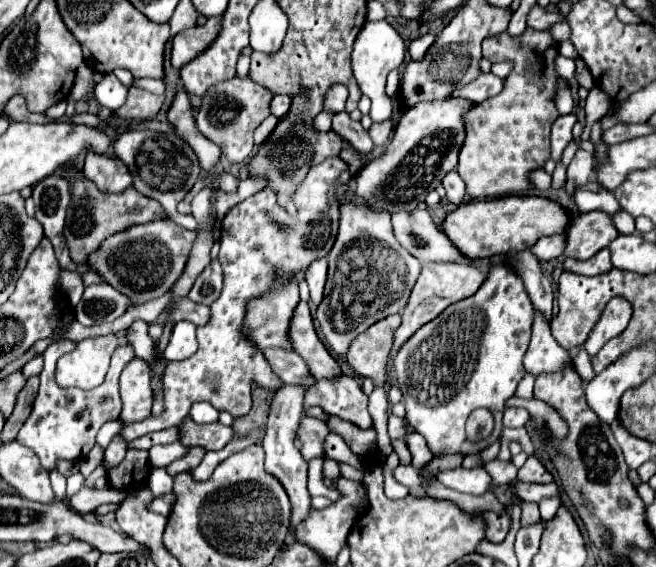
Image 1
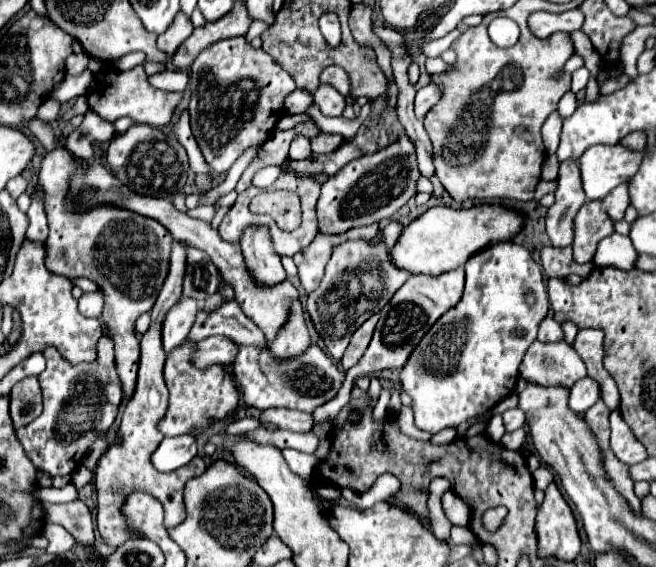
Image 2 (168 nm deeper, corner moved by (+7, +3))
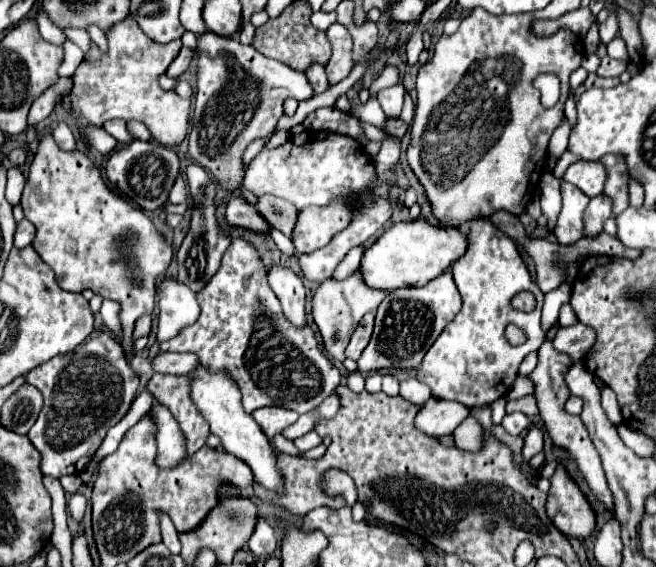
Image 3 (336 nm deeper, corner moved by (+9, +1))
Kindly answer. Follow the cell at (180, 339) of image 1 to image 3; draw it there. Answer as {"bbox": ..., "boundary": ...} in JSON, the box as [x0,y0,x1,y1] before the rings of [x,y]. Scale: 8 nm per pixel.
{"bbox":[158,279,200,341],"boundary":[[[166,279],[162,289],[158,291],[160,305],[160,325],[158,325],[158,341],[174,339],[188,323],[200,317],[200,307],[196,303],[196,295],[176,279]]]}

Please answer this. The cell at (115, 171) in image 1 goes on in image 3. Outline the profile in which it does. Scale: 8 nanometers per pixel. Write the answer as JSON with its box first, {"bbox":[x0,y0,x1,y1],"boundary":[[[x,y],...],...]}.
{"bbox":[54,123,76,151],"boundary":[[[58,123],[54,129],[54,139],[58,143],[60,149],[64,151],[74,151],[76,149],[76,137],[72,133],[72,129],[66,123]]]}

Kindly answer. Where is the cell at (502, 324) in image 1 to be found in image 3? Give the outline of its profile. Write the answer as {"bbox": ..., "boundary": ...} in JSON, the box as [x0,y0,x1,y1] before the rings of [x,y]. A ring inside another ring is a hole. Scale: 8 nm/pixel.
{"bbox":[416,221,546,409],"boundary":[[[470,221],[466,227],[466,237],[466,253],[450,267],[462,295],[462,309],[426,351],[420,367],[416,369],[416,379],[426,383],[432,391],[432,397],[436,399],[458,401],[468,409],[478,409],[508,395],[518,377],[522,359],[530,351],[538,351],[540,343],[546,339],[540,321],[544,293],[532,281],[532,275],[522,261],[516,243],[490,221]],[[520,291],[532,291],[536,295],[538,305],[532,313],[512,307],[512,297]],[[508,323],[518,325],[526,333],[528,339],[524,345],[512,347],[506,341],[504,329]]]}

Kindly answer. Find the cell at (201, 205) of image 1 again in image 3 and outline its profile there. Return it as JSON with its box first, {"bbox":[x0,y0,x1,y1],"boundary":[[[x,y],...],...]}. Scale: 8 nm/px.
{"bbox":[170,177,188,203],"boundary":[[[178,177],[176,183],[174,183],[174,189],[170,193],[170,203],[182,203],[182,201],[186,201],[186,197],[188,197],[186,183],[184,183],[182,177]]]}

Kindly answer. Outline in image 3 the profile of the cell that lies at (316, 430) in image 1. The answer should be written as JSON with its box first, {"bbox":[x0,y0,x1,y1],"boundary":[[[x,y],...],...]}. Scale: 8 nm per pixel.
{"bbox":[252,407,298,437],"boundary":[[[264,407],[264,409],[256,409],[252,413],[252,417],[256,419],[256,423],[262,427],[262,431],[272,437],[276,433],[282,433],[286,427],[290,427],[298,415],[294,411],[288,411],[284,407]]]}

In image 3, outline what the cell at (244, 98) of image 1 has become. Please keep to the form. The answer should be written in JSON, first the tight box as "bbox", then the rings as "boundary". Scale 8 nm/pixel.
{"bbox":[188,31,314,191],"boundary":[[[204,31],[198,37],[196,55],[198,87],[194,117],[190,121],[188,153],[222,189],[234,191],[244,179],[242,155],[246,147],[256,139],[270,137],[282,117],[284,101],[288,97],[300,101],[310,99],[314,95],[312,85],[304,73],[264,57],[252,45],[242,45],[238,37],[220,37],[212,31]]]}

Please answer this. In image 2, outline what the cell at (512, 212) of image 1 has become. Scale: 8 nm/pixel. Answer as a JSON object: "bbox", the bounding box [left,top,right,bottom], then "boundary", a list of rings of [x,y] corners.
{"bbox":[390,205,522,277],"boundary":[[[444,205],[432,207],[410,225],[406,225],[390,253],[390,261],[398,269],[406,269],[410,275],[430,275],[436,277],[450,269],[462,267],[474,253],[482,247],[510,241],[522,227],[522,215],[504,209],[500,205],[474,205],[470,209],[450,209]]]}

